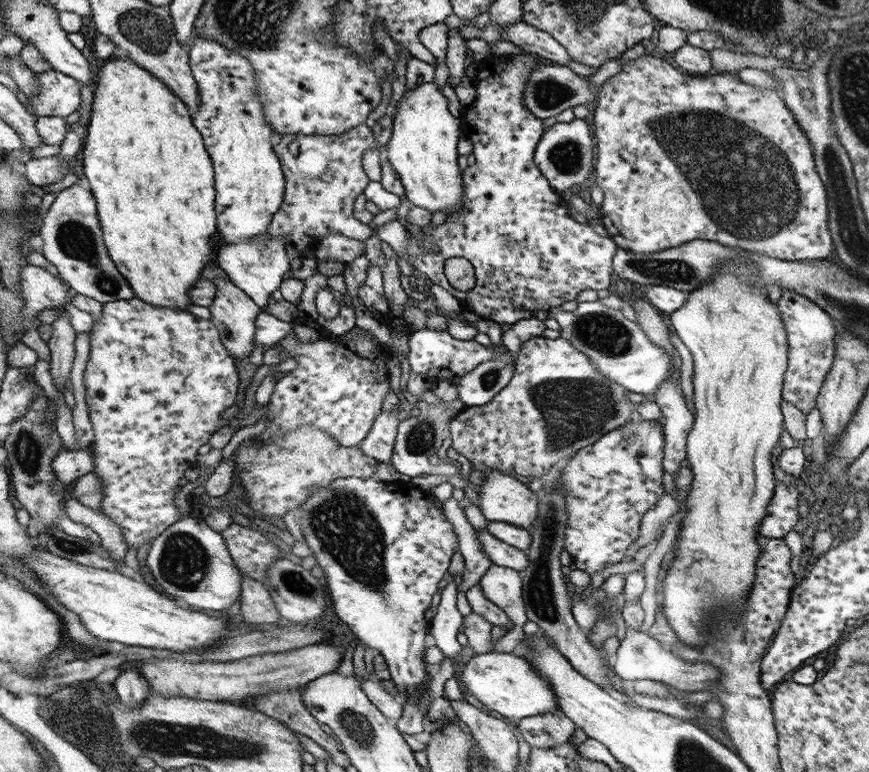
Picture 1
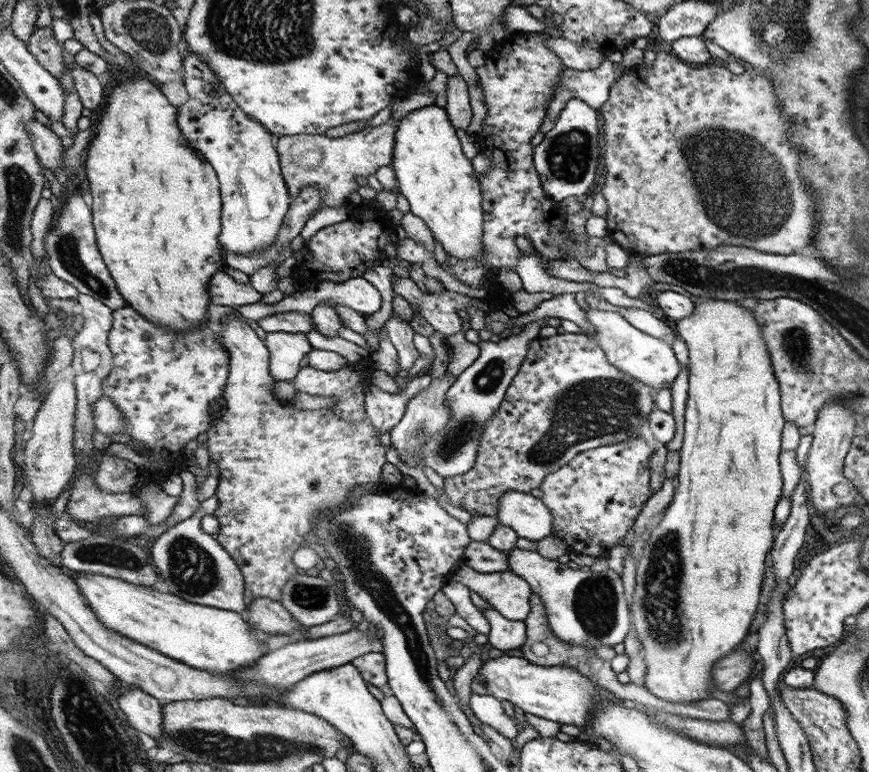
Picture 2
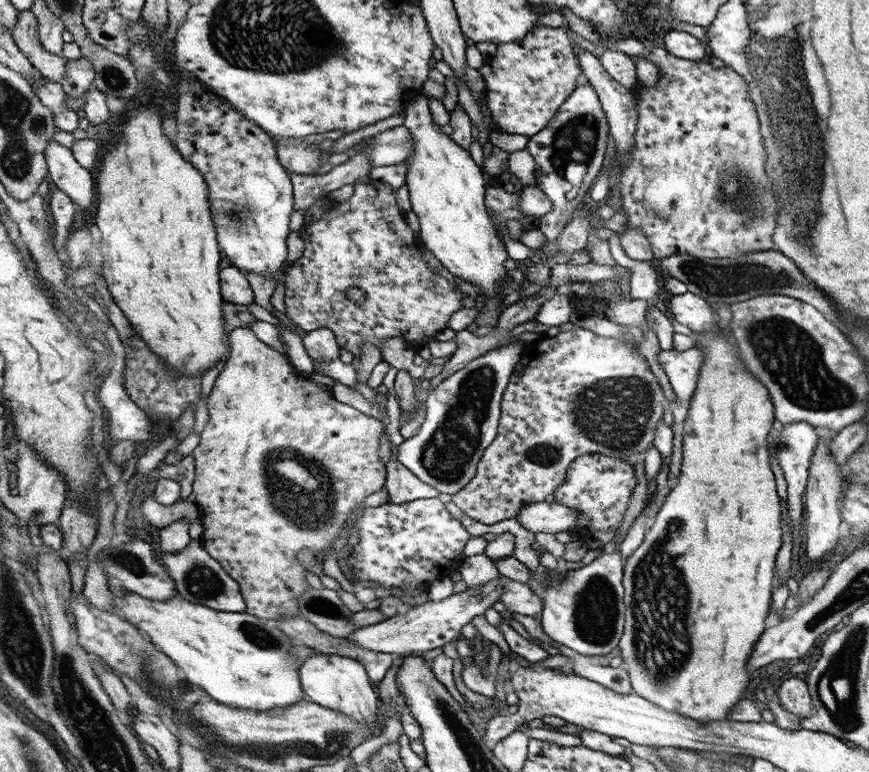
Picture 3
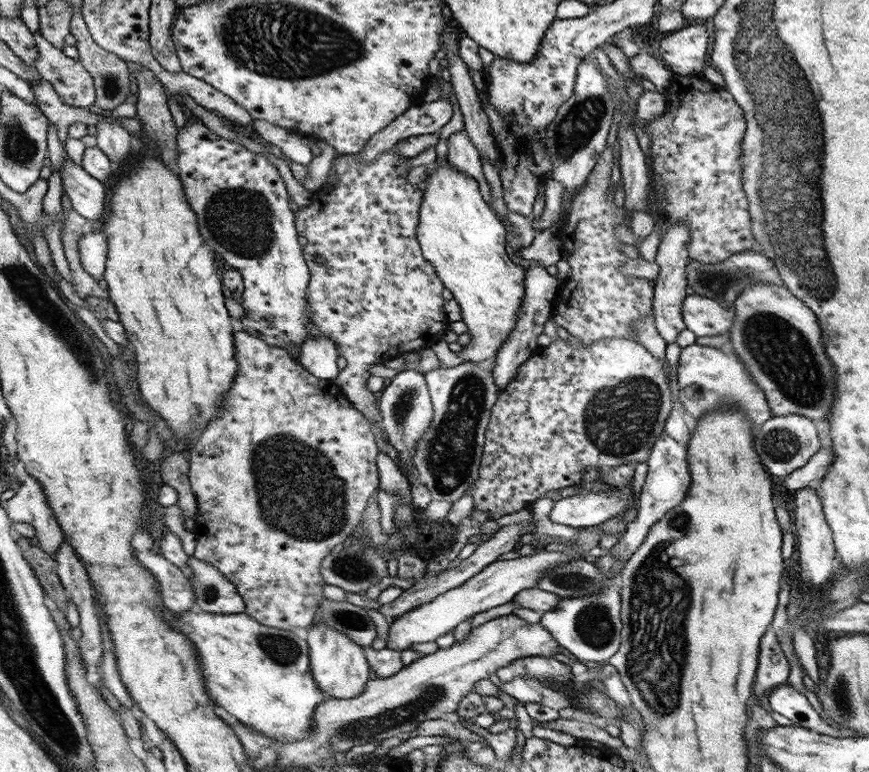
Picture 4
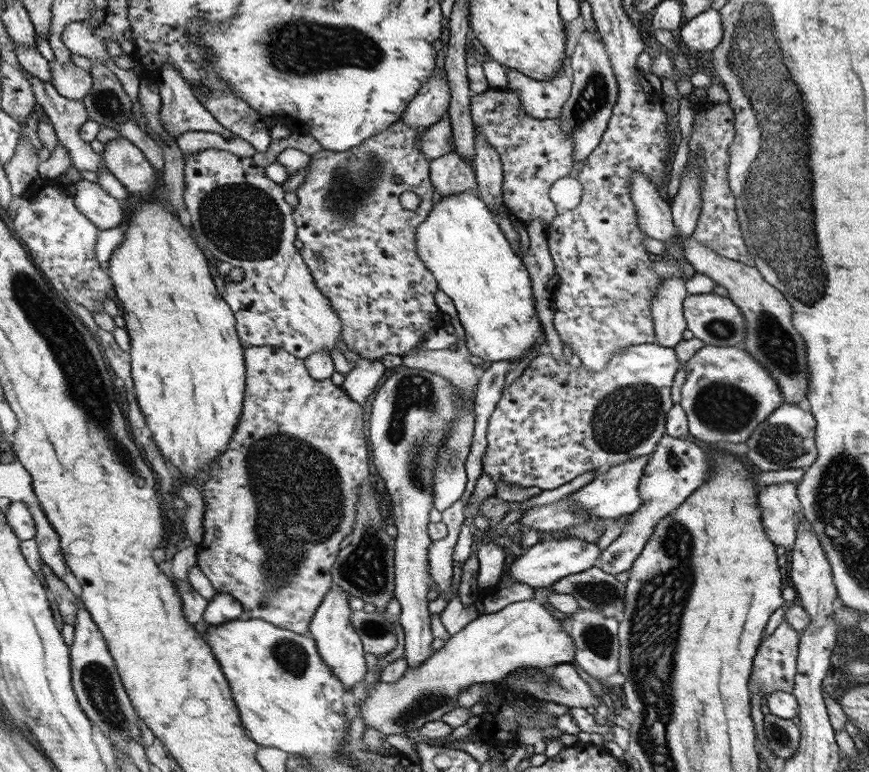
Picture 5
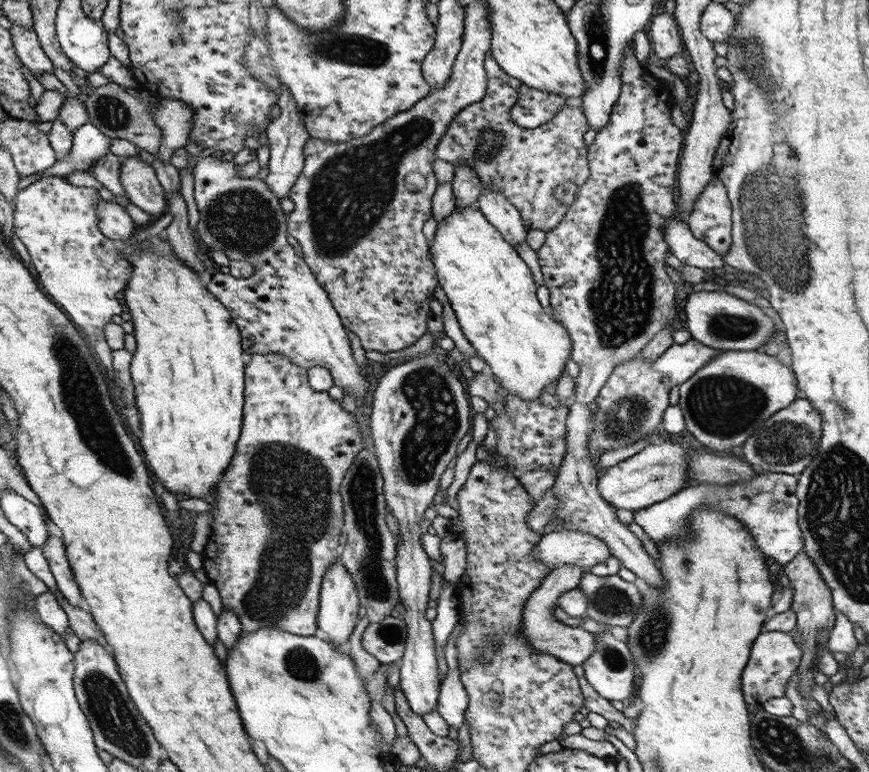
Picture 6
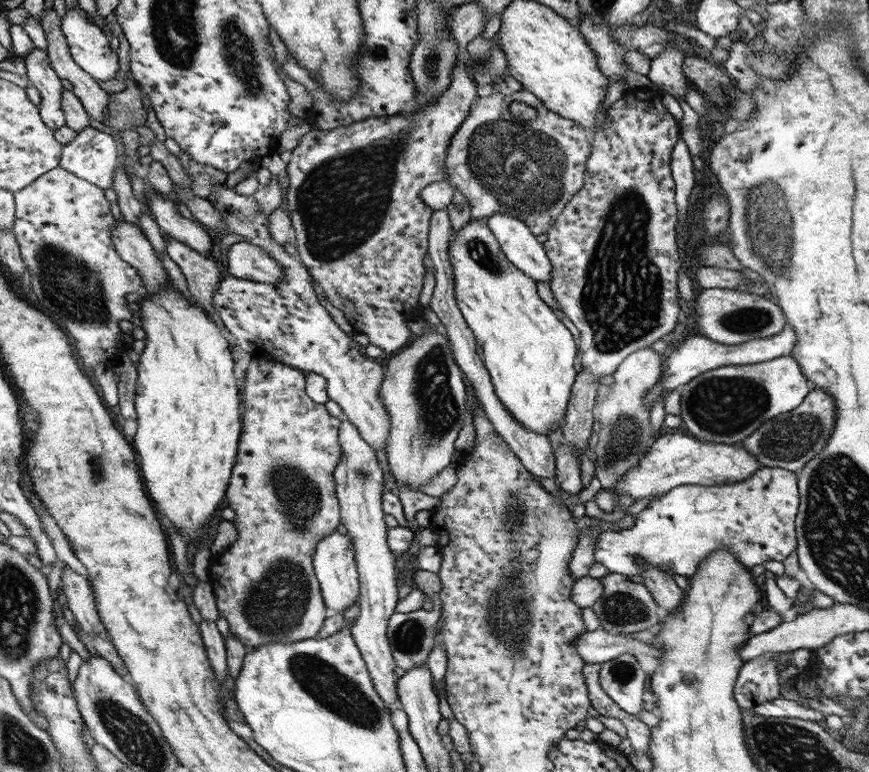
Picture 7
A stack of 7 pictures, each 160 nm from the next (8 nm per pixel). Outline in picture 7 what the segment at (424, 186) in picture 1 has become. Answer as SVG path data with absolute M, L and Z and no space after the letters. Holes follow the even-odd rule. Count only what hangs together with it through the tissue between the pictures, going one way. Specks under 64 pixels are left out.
M478 219L466 223L466 226L451 238L448 257L454 269L456 305L482 349L483 364L491 376L498 398L528 430L550 435L554 426L563 426L562 416L566 416L571 398L570 388L573 388L577 377L574 358L578 350L570 330L540 300L534 279L507 259L487 223L478 222Z

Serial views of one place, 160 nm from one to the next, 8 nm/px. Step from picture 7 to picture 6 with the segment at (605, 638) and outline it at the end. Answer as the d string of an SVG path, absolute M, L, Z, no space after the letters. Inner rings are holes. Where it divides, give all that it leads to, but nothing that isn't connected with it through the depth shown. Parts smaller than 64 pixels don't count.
M569 564L552 569L542 582L540 589L532 594L532 598L528 598L528 605L524 608L523 614L523 638L526 638L527 642L535 647L535 650L555 655L556 658L562 658L564 662L571 663L576 667L588 660L591 654L595 652L595 642L598 639L582 627L572 627L557 621L553 617L552 610L564 593L579 586L580 579L586 572L588 570Z

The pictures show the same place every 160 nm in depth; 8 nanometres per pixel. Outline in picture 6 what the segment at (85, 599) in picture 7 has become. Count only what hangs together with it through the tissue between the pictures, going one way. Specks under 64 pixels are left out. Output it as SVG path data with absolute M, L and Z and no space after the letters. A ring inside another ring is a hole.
M50 534L48 542L41 549L62 596L67 598L75 607L85 607L83 594L77 585L65 553L65 544L61 538Z

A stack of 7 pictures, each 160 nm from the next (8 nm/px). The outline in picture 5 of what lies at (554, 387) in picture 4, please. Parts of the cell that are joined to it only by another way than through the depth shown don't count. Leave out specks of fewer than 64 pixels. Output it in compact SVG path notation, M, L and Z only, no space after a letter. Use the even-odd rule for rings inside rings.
M652 344L631 346L624 354L614 354L603 372L586 370L584 366L572 368L568 361L562 364L546 350L541 352L529 370L503 389L502 398L490 415L487 426L487 449L484 454L483 472L494 483L506 482L526 488L538 486L554 490L590 470L602 471L622 464L632 458L654 453L658 440L664 436L664 422L675 403L670 398L670 384L675 382L674 372L680 364L672 347Z

